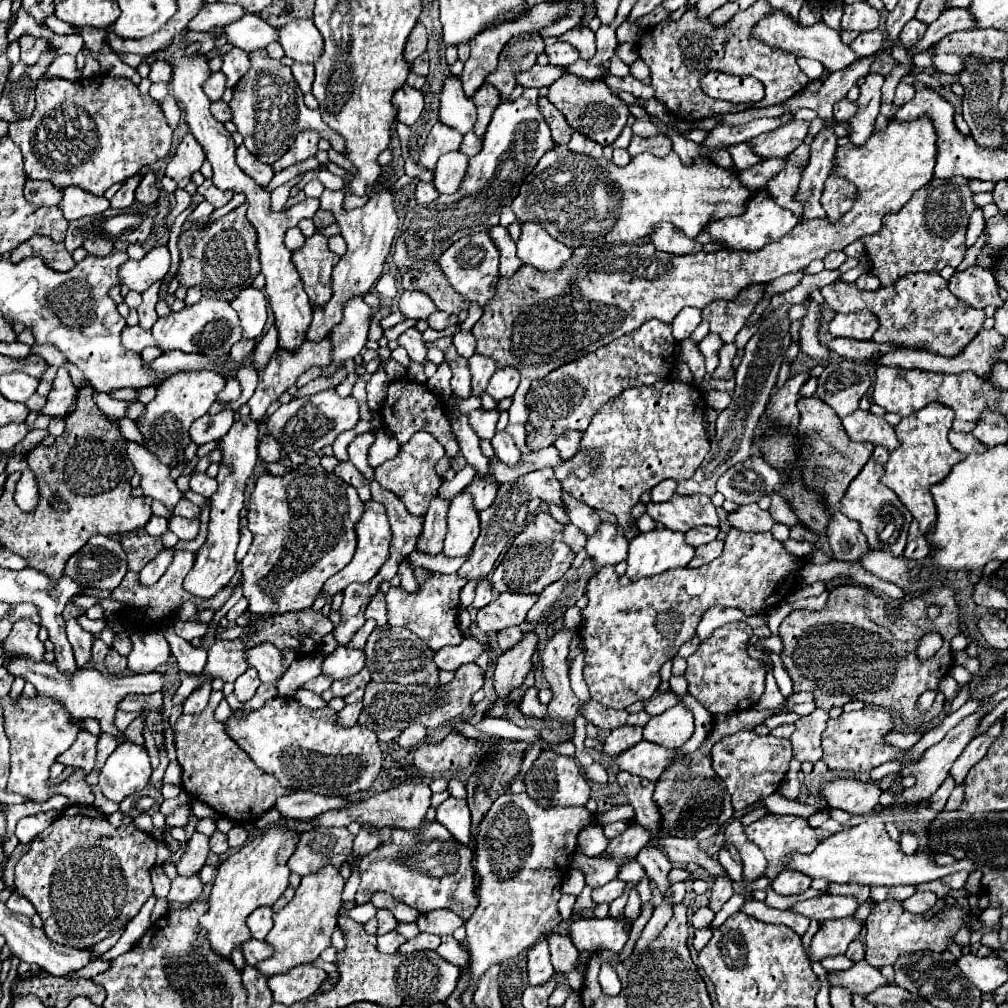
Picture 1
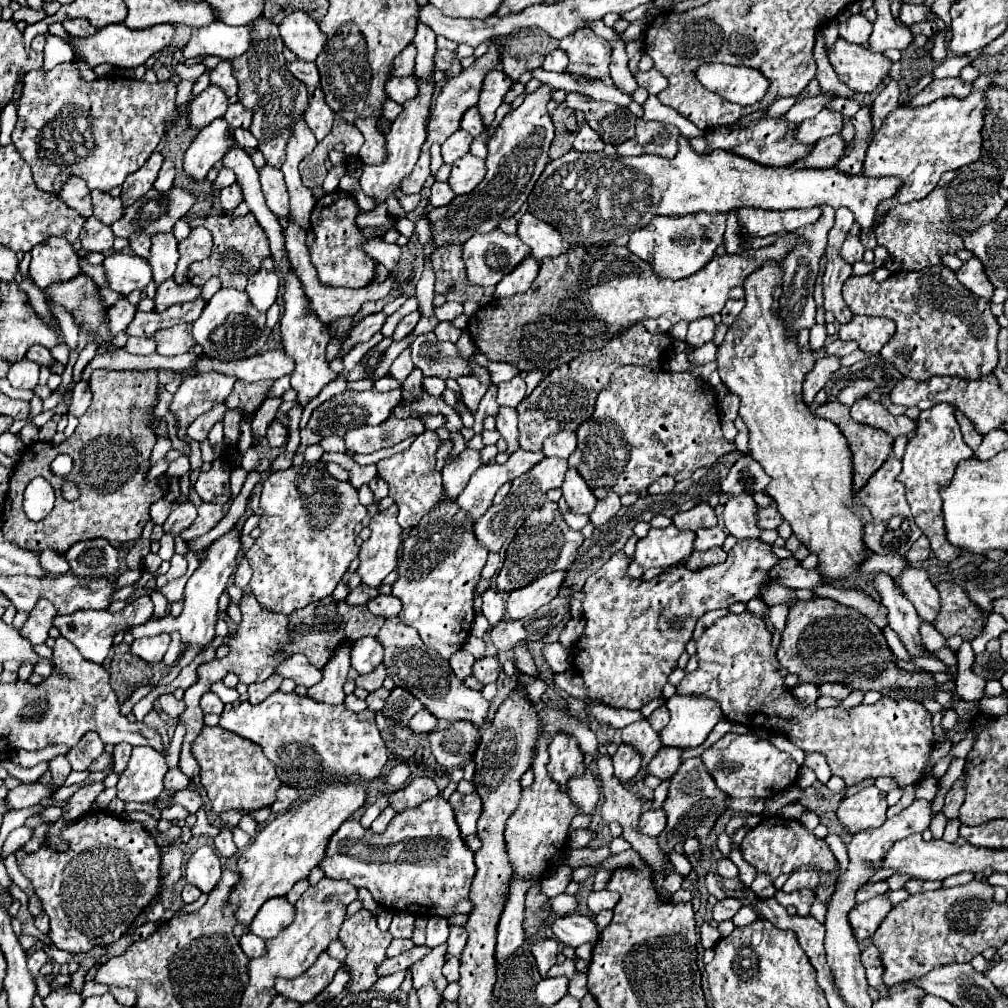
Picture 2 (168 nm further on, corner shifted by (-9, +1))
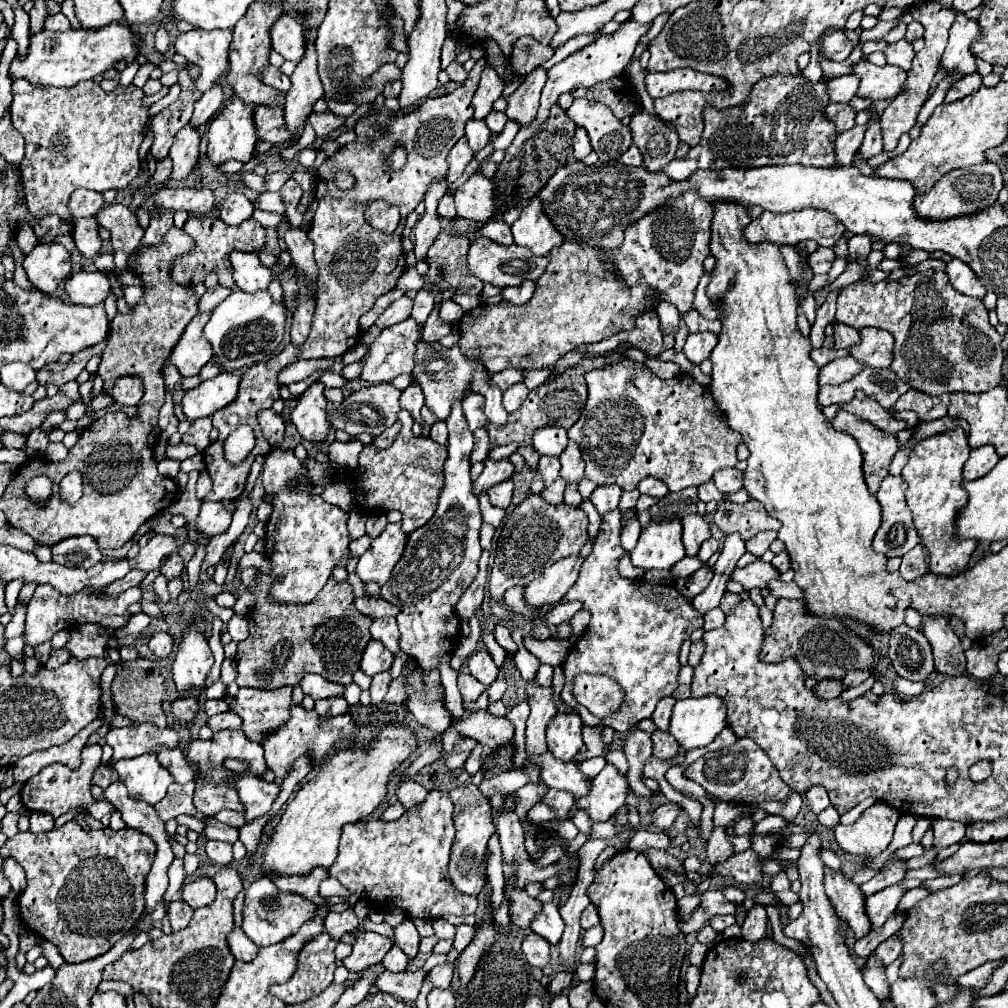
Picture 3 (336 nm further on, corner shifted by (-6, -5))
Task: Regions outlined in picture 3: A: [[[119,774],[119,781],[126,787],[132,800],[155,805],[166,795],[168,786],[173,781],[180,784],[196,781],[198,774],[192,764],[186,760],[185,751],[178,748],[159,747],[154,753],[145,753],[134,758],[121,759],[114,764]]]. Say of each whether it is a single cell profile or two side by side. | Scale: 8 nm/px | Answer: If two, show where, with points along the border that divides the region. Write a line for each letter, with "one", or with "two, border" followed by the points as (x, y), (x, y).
A: two, border (154, 752), (156, 759), (170, 773), (174, 780)

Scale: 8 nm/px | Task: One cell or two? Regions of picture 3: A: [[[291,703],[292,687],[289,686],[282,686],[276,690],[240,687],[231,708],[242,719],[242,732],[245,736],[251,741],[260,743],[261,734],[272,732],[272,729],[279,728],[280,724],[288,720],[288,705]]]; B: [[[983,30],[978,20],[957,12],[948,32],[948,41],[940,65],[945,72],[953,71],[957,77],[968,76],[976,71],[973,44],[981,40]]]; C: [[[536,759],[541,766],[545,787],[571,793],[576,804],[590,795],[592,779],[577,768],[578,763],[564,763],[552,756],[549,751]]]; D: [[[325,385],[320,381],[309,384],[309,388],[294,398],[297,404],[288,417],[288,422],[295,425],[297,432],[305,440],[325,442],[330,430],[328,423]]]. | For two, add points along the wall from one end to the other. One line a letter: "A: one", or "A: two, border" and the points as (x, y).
A: one
B: one
C: one
D: one

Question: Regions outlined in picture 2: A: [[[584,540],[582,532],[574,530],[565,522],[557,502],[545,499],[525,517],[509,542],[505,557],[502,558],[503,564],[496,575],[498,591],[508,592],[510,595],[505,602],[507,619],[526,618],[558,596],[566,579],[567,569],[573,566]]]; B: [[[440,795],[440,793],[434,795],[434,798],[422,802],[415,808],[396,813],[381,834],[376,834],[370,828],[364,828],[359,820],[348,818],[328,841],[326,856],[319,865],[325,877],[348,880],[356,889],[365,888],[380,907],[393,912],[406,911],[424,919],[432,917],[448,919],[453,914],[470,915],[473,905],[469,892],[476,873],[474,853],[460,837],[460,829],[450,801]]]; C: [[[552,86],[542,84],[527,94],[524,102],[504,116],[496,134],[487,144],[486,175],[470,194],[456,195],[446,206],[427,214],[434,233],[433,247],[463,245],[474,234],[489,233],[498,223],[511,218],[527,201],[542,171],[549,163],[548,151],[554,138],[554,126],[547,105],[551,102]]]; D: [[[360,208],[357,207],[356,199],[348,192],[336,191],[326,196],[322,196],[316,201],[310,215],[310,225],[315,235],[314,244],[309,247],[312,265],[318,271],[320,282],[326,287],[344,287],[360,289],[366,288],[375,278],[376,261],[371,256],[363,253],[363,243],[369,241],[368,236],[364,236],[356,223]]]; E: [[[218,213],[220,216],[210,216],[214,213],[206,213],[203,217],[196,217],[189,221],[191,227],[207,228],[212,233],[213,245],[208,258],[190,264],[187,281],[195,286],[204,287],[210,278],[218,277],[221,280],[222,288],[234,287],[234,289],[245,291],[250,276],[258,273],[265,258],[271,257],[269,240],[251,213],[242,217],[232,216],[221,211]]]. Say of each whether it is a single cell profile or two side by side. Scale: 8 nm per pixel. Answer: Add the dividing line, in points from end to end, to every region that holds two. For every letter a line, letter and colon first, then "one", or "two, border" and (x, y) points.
A: two, border (566, 571), (554, 570), (544, 573), (528, 584), (512, 589), (509, 593)
B: one
C: one
D: one
E: one

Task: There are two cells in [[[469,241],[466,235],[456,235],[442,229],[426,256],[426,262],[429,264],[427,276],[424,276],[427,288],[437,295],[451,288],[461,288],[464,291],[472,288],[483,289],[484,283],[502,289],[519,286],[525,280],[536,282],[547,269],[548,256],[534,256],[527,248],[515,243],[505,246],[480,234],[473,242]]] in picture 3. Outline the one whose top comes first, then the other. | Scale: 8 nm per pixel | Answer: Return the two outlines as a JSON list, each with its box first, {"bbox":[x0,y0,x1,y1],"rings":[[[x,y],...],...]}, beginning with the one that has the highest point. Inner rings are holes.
[{"bbox":[424,229,484,295],"rings":[[[442,229],[426,256],[429,264],[427,276],[424,276],[427,288],[437,295],[451,288],[464,291],[483,289],[484,283],[468,270],[469,241],[466,235],[456,235]]]},{"bbox":[467,234,548,289],"rings":[[[478,234],[470,243],[467,263],[469,272],[479,278],[481,282],[502,289],[503,287],[519,286],[525,280],[536,282],[547,269],[548,256],[534,256],[527,248],[517,246],[515,243],[505,246]]]}]

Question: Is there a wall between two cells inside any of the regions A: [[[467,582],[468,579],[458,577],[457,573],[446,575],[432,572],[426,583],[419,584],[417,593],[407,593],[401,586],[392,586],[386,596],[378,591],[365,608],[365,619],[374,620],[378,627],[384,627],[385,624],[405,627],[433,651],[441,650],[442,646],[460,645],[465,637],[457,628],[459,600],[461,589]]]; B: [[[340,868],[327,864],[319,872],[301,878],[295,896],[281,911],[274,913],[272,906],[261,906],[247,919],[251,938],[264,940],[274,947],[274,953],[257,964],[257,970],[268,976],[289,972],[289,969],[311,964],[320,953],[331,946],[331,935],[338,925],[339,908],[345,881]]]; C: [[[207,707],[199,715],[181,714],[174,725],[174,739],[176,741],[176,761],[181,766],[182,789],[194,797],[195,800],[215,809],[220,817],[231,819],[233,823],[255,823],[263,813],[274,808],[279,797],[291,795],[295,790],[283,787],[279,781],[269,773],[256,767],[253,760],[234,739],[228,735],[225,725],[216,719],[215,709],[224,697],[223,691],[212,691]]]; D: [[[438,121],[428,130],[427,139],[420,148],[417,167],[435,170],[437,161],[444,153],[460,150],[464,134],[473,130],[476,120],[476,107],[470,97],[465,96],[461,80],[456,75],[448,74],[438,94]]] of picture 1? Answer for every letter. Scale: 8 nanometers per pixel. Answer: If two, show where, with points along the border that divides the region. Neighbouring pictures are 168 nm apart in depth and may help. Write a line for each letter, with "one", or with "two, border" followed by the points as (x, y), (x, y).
A: two, border (386, 596), (385, 607), (388, 623)
B: two, border (274, 913), (273, 925), (264, 937), (264, 940)
C: one
D: two, border (438, 120), (451, 126), (463, 134)

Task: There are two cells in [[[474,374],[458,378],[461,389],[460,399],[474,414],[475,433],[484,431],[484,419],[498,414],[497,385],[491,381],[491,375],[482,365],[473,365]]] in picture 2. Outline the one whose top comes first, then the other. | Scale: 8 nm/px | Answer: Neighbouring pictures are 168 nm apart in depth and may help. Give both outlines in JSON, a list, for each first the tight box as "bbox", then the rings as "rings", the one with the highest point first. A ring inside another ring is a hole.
[{"bbox":[457,364,493,414],"rings":[[[474,364],[473,370],[473,375],[463,376],[457,380],[461,389],[460,399],[466,404],[465,406],[469,408],[472,414],[477,411],[480,400],[482,400],[487,390],[490,389],[490,385],[493,384],[487,368]]]},{"bbox":[473,383,498,435],"rings":[[[493,383],[480,400],[477,411],[474,413],[473,430],[477,435],[481,435],[482,431],[484,431],[484,419],[489,418],[489,416],[496,417],[498,409],[497,385]]]}]

